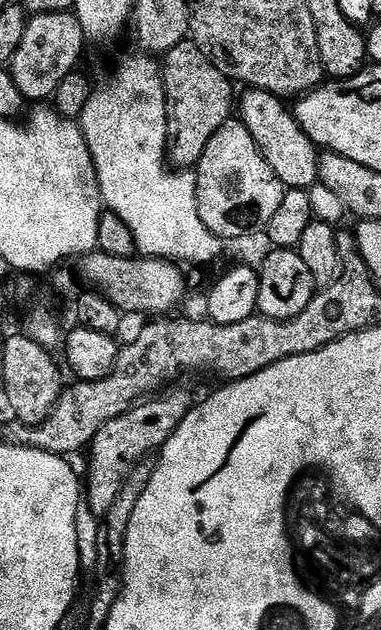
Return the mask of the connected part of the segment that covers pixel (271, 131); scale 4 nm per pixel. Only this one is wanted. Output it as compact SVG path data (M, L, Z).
M247 88L244 93L237 100L237 119L245 126L245 130L249 130L249 134L253 134L253 142L257 142L265 162L269 162L273 174L277 174L284 189L309 190L318 184L321 152L311 141L309 134L305 134L294 111L290 107L286 108L283 105L286 103L272 92Z

